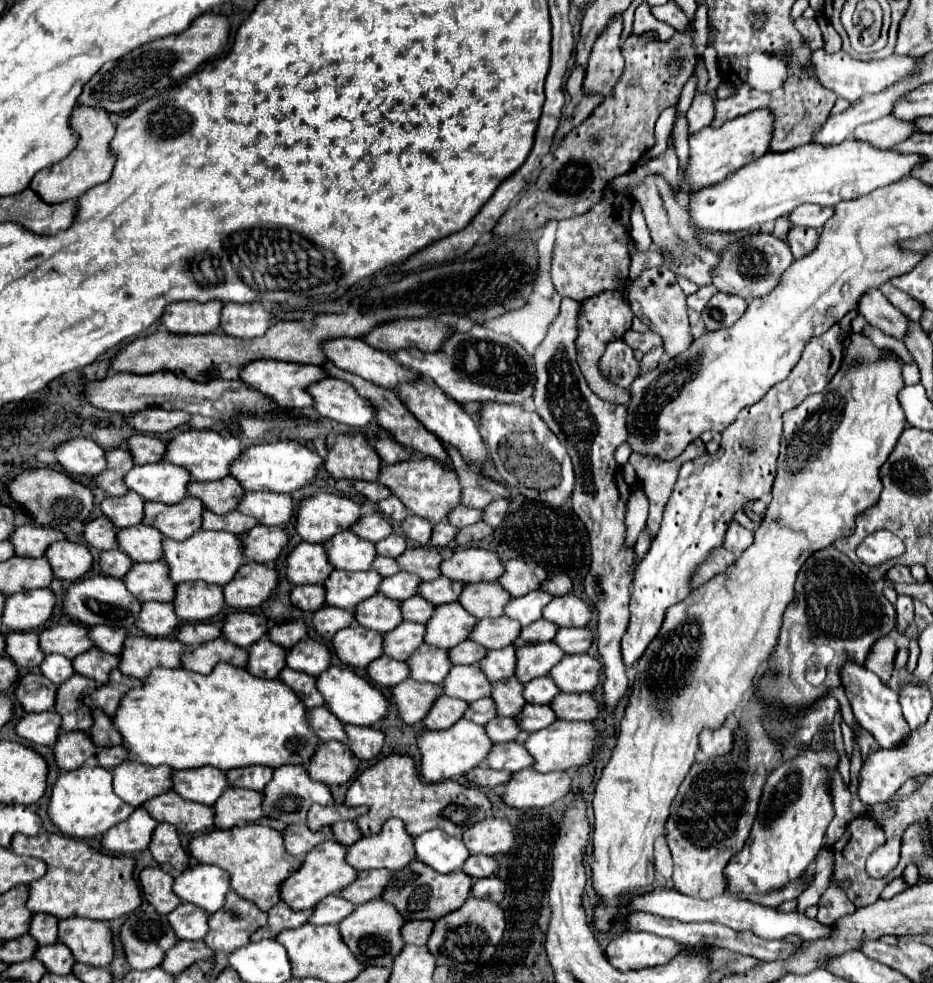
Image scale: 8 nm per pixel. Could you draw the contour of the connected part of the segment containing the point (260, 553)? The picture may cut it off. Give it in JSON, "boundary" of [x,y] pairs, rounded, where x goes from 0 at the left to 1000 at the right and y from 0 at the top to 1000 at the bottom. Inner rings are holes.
{"boundary":[[[274,534],[270,540],[259,544],[262,563],[268,571],[292,573],[300,567],[302,558],[309,554],[309,542],[302,536]]]}

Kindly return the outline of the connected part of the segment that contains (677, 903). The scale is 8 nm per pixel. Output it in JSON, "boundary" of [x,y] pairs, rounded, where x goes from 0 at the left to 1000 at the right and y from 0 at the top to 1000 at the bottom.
{"boundary":[[[701,904],[699,908],[677,913],[675,923],[680,927],[690,927],[690,929],[703,929],[707,933],[716,935],[727,935],[727,937],[763,937],[778,941],[782,945],[793,945],[793,947],[806,947],[808,951],[817,955],[840,955],[845,951],[855,951],[860,957],[877,957],[877,955],[887,955],[894,949],[894,941],[883,941],[875,935],[866,935],[862,929],[840,929],[832,923],[821,923],[817,919],[808,919],[800,913],[789,913],[789,910],[772,910],[767,915],[742,915],[735,913],[722,904]]]}

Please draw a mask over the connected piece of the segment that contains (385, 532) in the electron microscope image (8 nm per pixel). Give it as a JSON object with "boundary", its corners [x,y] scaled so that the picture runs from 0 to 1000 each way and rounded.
{"boundary":[[[401,522],[401,524],[388,524],[375,538],[377,542],[382,542],[384,546],[388,548],[394,548],[394,550],[409,550],[414,548],[416,544],[420,544],[420,534],[418,530],[409,524],[409,522]]]}

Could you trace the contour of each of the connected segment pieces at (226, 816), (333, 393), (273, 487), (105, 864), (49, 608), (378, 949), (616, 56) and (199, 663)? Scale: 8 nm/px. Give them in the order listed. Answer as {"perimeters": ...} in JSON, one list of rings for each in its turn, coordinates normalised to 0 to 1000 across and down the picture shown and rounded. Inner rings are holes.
{"perimeters":[[[[242,803],[238,811],[229,817],[229,823],[229,839],[236,843],[272,837],[283,831],[281,807],[270,803]]],[[[349,384],[347,388],[332,392],[330,400],[334,400],[334,414],[343,420],[343,424],[358,426],[375,434],[390,434],[401,426],[401,412],[386,404],[371,388]]],[[[304,447],[304,449],[294,449],[294,451],[270,453],[262,457],[259,465],[249,471],[247,483],[251,483],[264,499],[313,502],[326,493],[332,493],[339,487],[345,473],[347,473],[347,467],[339,459],[322,453],[319,449]]],[[[43,847],[39,851],[17,849],[13,866],[19,870],[43,872],[51,880],[51,888],[32,898],[30,925],[34,929],[54,929],[64,935],[94,933],[94,935],[124,935],[150,923],[152,910],[144,894],[144,874],[109,868],[92,856],[71,851],[66,847]]],[[[34,599],[15,603],[9,607],[2,636],[13,642],[34,642],[47,636],[62,615],[62,609],[56,599]]],[[[401,915],[401,917],[384,921],[382,927],[362,941],[362,945],[369,953],[369,959],[390,982],[418,984],[424,972],[429,972],[429,965],[433,963],[433,957],[429,953],[429,945],[433,943],[433,939],[435,935],[429,933],[429,929],[424,929],[424,923],[420,919]]],[[[660,17],[637,44],[624,86],[628,97],[645,97],[645,99],[656,97],[656,91],[669,70],[669,58],[662,48],[665,34],[667,34],[667,19]]],[[[229,650],[229,652],[223,652],[219,656],[204,658],[195,668],[197,681],[212,683],[212,685],[219,685],[219,687],[223,687],[236,672],[249,674],[253,679],[264,679],[266,660],[249,656],[242,650]]]]}

